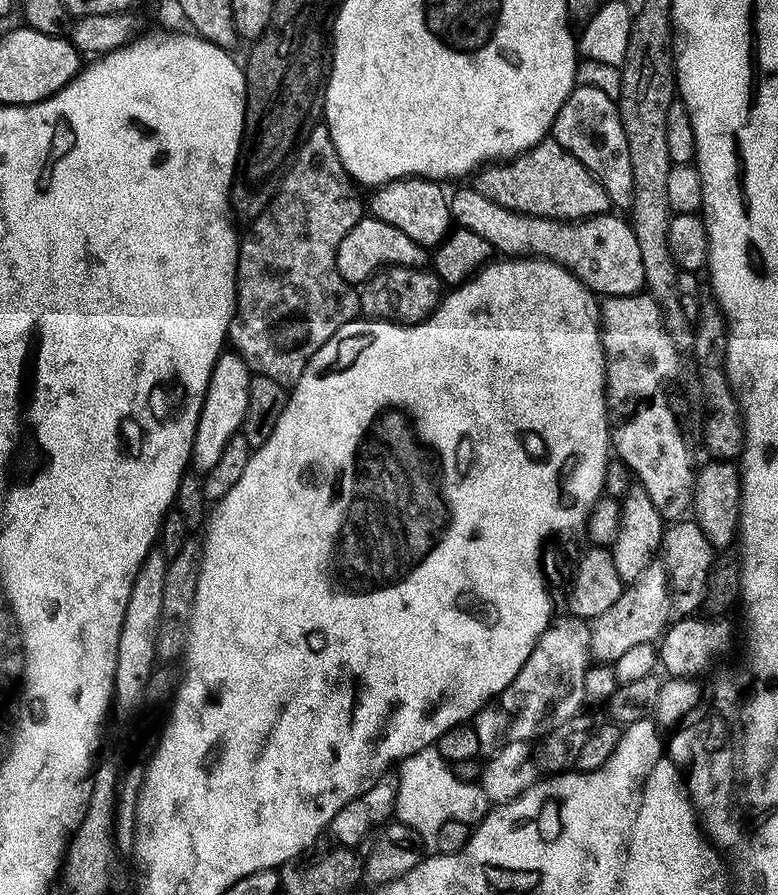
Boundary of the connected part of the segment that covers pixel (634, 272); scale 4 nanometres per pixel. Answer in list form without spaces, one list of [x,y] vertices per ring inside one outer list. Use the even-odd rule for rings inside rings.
[[[464,186],[450,196],[450,211],[453,221],[459,227],[473,231],[484,238],[492,250],[504,258],[539,258],[552,260],[561,264],[567,272],[572,272],[594,294],[605,296],[634,296],[644,288],[644,271],[642,270],[642,254],[638,251],[638,238],[634,238],[634,230],[627,219],[620,214],[592,216],[589,220],[551,220],[541,216],[527,216],[514,210],[506,210],[506,206],[498,206],[498,202],[490,202],[490,198],[482,198],[472,187]]]

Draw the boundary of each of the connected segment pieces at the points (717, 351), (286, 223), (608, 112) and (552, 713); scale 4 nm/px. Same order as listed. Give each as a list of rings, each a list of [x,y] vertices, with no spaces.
[[[709,303],[694,321],[694,335],[692,338],[691,355],[696,355],[696,364],[700,367],[700,380],[704,383],[704,396],[708,399],[708,417],[704,420],[704,444],[708,447],[708,456],[717,460],[735,461],[744,450],[744,418],[740,415],[740,403],[732,393],[725,376],[726,361],[728,358],[728,322],[721,312],[719,304]]]
[[[320,122],[317,128],[311,128],[307,129],[306,135],[299,141],[283,173],[280,187],[276,189],[274,198],[264,207],[264,211],[247,225],[248,233],[245,236],[243,233],[239,237],[236,249],[236,311],[233,312],[232,321],[228,327],[228,340],[231,347],[244,360],[249,371],[258,376],[274,378],[274,382],[285,386],[295,386],[298,378],[302,378],[310,358],[314,358],[314,354],[318,354],[318,350],[322,350],[322,346],[326,346],[326,342],[330,342],[330,338],[334,338],[334,334],[338,334],[338,330],[342,330],[346,322],[357,319],[360,312],[360,298],[357,289],[344,281],[336,269],[336,251],[338,242],[342,242],[342,238],[346,238],[348,231],[365,215],[366,204],[363,199],[360,201],[361,189],[346,170],[342,158],[338,158],[338,150],[334,146],[327,123]]]
[[[577,85],[559,108],[550,136],[590,170],[593,178],[606,190],[613,209],[631,209],[634,166],[630,166],[630,146],[626,146],[626,130],[622,130],[620,109],[615,101],[598,88]]]
[[[565,615],[565,620],[557,619],[538,638],[530,658],[518,670],[514,682],[506,686],[500,695],[489,700],[474,717],[474,727],[478,734],[481,753],[491,754],[502,750],[502,746],[510,746],[510,742],[536,742],[547,732],[554,730],[558,722],[566,722],[566,718],[574,718],[577,712],[585,707],[583,682],[590,665],[590,634],[589,621],[581,620],[579,616]]]

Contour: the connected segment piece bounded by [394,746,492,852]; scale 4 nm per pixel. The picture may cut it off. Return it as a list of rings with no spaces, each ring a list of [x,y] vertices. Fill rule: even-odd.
[[[434,746],[423,748],[417,754],[408,755],[405,760],[401,761],[396,775],[399,778],[399,788],[395,817],[399,823],[404,823],[419,833],[419,836],[424,840],[427,851],[437,851],[438,834],[446,822],[462,821],[474,826],[491,811],[492,803],[484,788],[479,783],[466,783],[458,780],[448,761],[441,757],[441,752]]]

